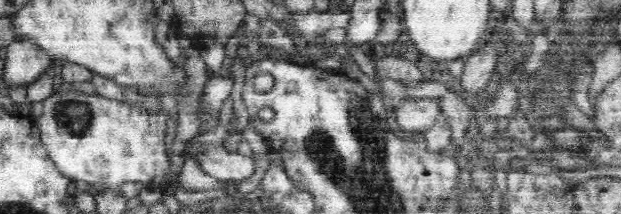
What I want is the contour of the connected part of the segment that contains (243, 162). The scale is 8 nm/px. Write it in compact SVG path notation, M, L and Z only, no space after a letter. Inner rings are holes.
M222 145L209 149L202 148L202 152L196 152L196 158L206 174L223 182L239 182L255 173L255 162L252 157L227 152Z

